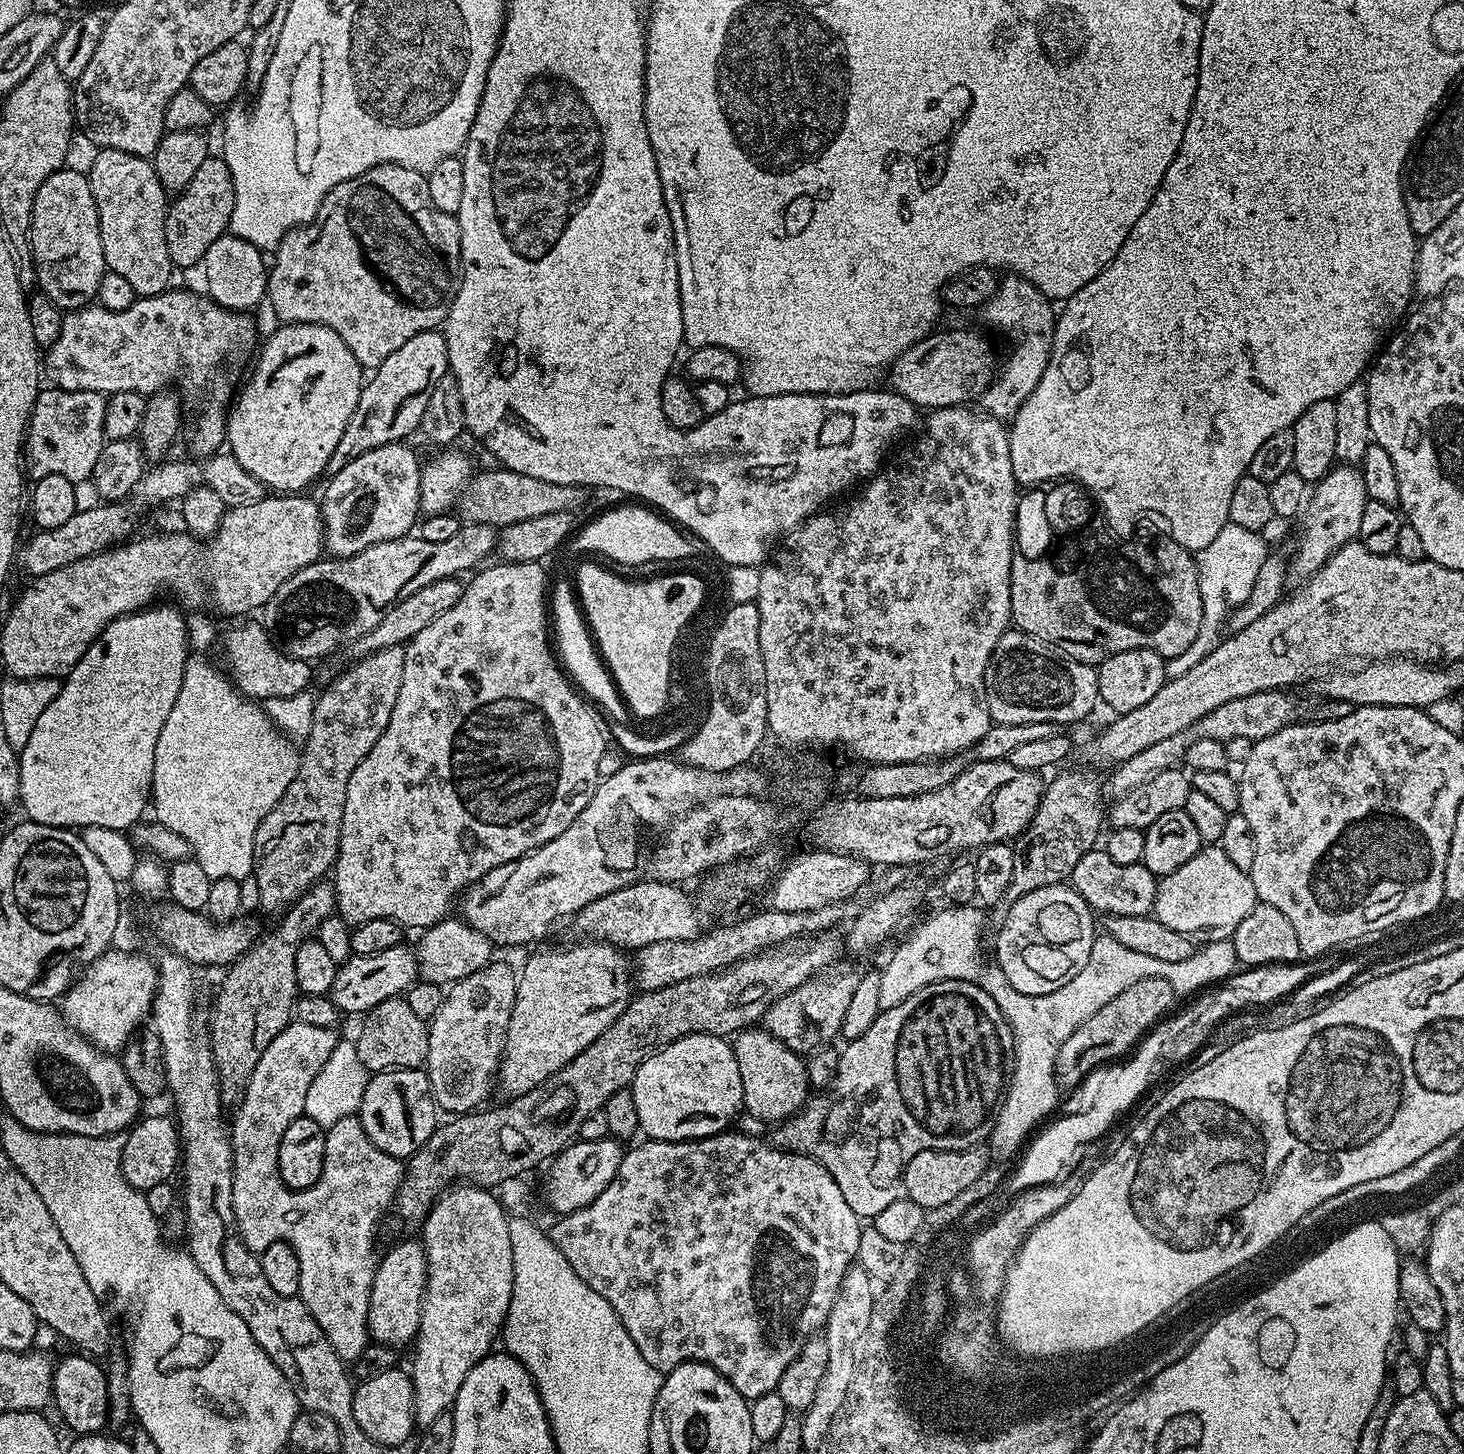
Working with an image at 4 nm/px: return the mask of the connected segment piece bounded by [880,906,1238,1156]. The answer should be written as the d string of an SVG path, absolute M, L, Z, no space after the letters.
M973 906L944 907L948 908L934 913L933 916L926 917L924 924L918 925L905 938L904 944L897 946L896 953L888 960L888 965L882 968L880 972L880 1006L884 1010L893 1008L895 1004L902 1002L922 986L933 984L939 980L965 980L971 984L978 984L986 990L986 994L990 994L990 998L994 998L998 1010L1012 1027L1014 1045L1014 1059L1010 1064L1010 1079L1007 1081L1004 1102L1000 1106L1000 1112L996 1116L996 1125L992 1127L990 1137L990 1145L992 1144L993 1150L1000 1156L1010 1155L1016 1147L1019 1149L1029 1139L1033 1129L1053 1115L1051 1112L1056 1108L1056 1088L1058 1089L1055 1073L1056 1055L1062 1042L1066 1042L1066 1038L1070 1038L1070 1034L1074 1034L1074 1030L1078 1030L1078 1026L1082 1022L1086 1022L1086 1018L1090 1018L1090 1014L1098 1014L1098 1010L1102 1010L1102 1006L1106 1006L1106 1002L1118 998L1118 994L1122 994L1122 990L1134 986L1134 982L1142 982L1142 978L1169 980L1172 976L1200 976L1200 987L1204 990L1208 988L1204 980L1209 980L1211 985L1216 984L1212 976L1219 976L1222 982L1227 981L1238 964L1235 960L1228 960L1228 964L1224 964L1224 960L1212 960L1212 956L1208 956L1208 960L1204 960L1204 956L1200 956L1200 960L1191 960L1188 956L1186 962L1162 962L1159 958L1149 958L1146 954L1137 954L1134 950L1126 950L1126 946L1122 946L1122 942L1114 942L1114 938L1110 938L1107 934L1100 934L1093 939L1090 958L1086 962L1086 966L1082 966L1082 970L1077 976L1064 981L1058 986L1058 990L1050 990L1050 994L1031 996L1014 990L1014 986L1008 984L1008 979L1000 971L995 967L987 968L980 961L980 934L984 930L984 916L979 912L981 909L979 907L972 908Z

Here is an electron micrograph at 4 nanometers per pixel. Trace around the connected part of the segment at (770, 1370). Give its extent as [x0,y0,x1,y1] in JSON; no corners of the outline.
[550,1131,862,1402]

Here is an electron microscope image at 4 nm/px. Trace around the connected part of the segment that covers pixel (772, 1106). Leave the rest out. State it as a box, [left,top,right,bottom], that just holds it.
[734,1026,810,1122]

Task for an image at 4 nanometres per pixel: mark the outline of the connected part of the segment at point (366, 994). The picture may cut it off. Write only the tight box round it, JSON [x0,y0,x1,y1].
[330,943,418,1014]

